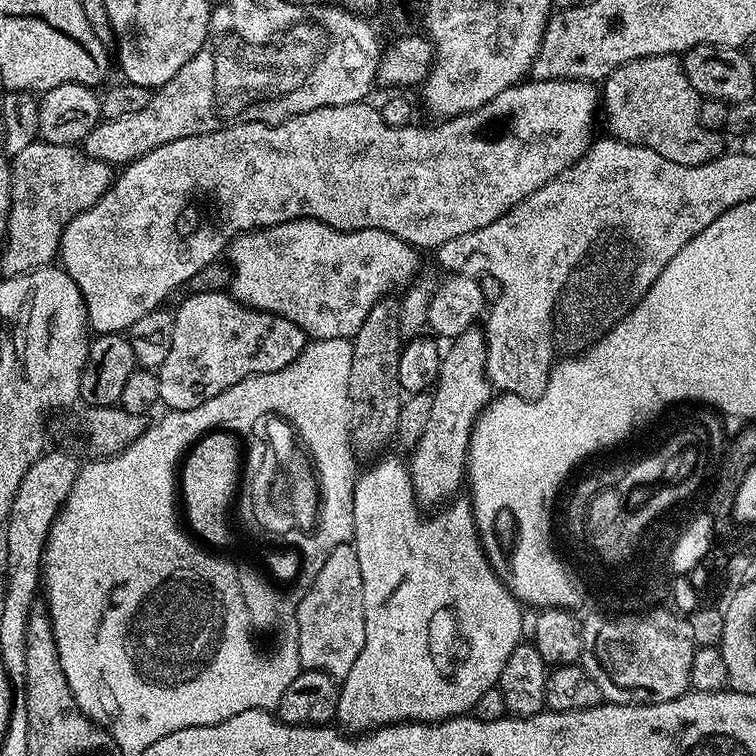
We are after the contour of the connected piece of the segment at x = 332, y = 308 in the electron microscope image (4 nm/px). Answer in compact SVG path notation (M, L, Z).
M303 218L287 220L269 228L257 228L254 232L242 232L233 236L226 249L226 260L232 269L230 295L248 308L272 312L294 322L304 331L305 337L317 340L347 340L355 336L358 326L366 322L366 314L370 314L372 307L387 297L384 295L391 288L407 285L417 275L416 267L420 260L416 256L419 256L417 249L394 238L394 234L373 228L344 232L341 228Z

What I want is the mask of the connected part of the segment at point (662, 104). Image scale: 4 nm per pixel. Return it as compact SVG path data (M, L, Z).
M675 55L643 56L634 58L612 71L602 84L602 116L608 119L608 128L613 137L624 140L628 144L637 144L643 148L662 154L670 162L678 162L682 166L698 166L719 156L725 155L724 136L718 132L706 130L700 124L701 96L684 73L684 65Z

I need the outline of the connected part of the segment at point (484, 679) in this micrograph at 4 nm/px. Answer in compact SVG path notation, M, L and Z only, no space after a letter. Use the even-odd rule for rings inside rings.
M381 455L379 459L372 462L377 462L377 464L370 465L365 472L363 469L357 475L352 495L352 517L354 518L352 540L358 554L358 567L362 569L362 614L366 618L366 644L362 646L358 659L354 661L354 666L350 666L350 674L342 678L336 711L339 727L352 734L363 734L371 729L390 724L435 722L471 713L475 709L478 698L482 698L486 690L497 687L502 674L502 666L506 666L506 658L510 658L510 650L514 650L514 646L521 643L520 631L525 617L525 613L520 612L521 601L516 599L514 593L497 576L492 563L488 561L487 554L484 553L484 548L480 545L480 535L476 529L476 519L472 513L471 503L467 499L456 498L447 506L433 511L436 512L433 516L423 516L420 513L421 505L412 489L412 473L409 465L405 461L403 464L396 456L388 455Z

